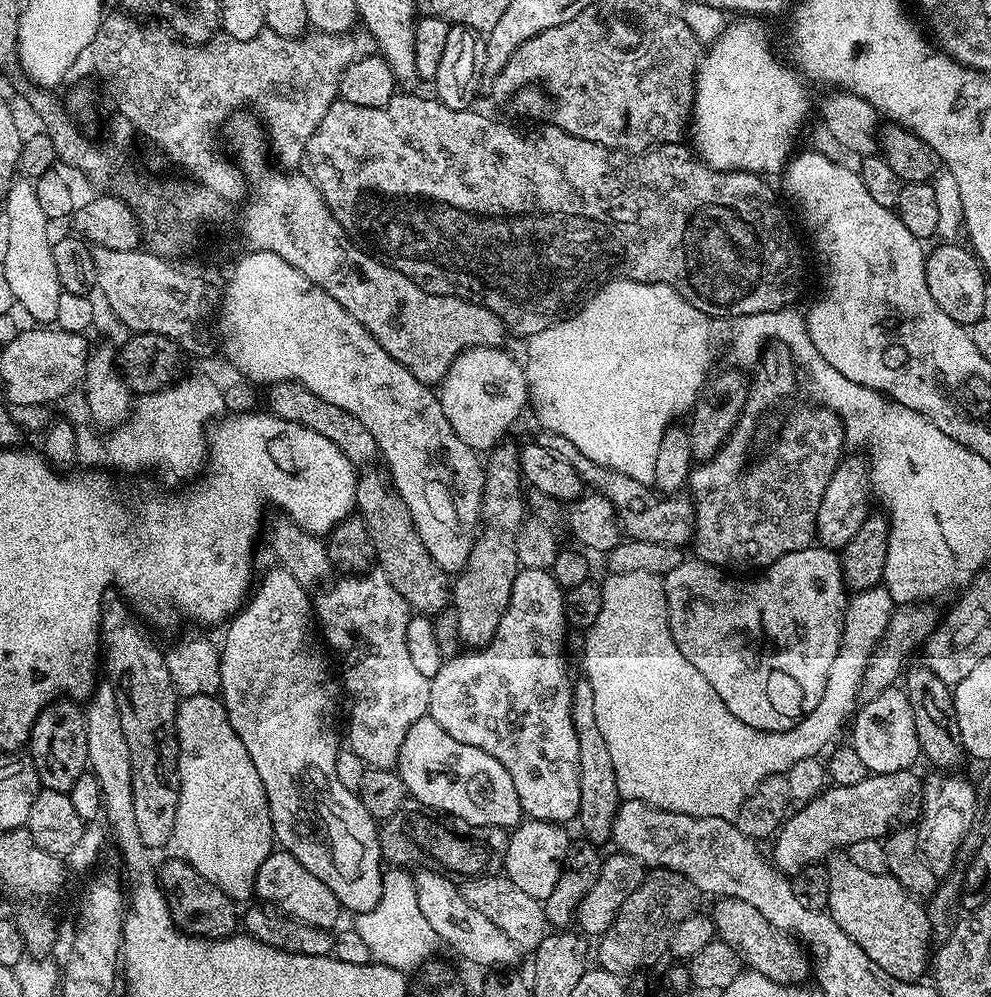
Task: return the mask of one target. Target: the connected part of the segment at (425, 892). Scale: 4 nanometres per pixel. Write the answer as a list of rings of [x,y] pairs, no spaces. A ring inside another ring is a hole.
[[[443,871],[416,872],[416,890],[418,892],[418,906],[425,916],[426,922],[430,922],[430,930],[438,934],[443,945],[453,948],[464,960],[472,964],[481,964],[484,968],[492,968],[495,964],[512,964],[518,955],[518,947],[511,941],[482,910],[474,910],[462,898],[460,889],[455,879],[449,878]]]

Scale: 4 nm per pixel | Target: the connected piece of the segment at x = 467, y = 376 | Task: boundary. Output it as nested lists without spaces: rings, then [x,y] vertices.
[[[467,348],[450,366],[438,385],[442,410],[454,426],[454,434],[466,442],[466,446],[484,454],[505,439],[512,423],[520,416],[523,408],[530,404],[528,379],[523,363],[510,353],[498,348]]]

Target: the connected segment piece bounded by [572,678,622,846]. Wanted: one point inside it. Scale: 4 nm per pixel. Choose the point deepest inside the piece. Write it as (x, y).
(600, 798)

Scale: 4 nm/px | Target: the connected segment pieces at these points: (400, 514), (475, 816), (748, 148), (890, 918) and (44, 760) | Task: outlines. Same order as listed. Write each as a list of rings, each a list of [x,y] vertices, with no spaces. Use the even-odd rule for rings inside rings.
[[[372,466],[359,473],[356,481],[356,508],[359,516],[366,522],[366,530],[370,530],[370,538],[374,542],[376,564],[384,571],[386,578],[406,598],[409,609],[420,614],[435,614],[450,604],[449,577],[430,558],[430,550],[422,542],[418,530],[414,526],[414,518],[410,518],[410,510],[406,502],[392,485],[392,478],[387,471]]]
[[[429,716],[419,719],[407,731],[396,771],[409,795],[416,798],[421,807],[448,812],[469,827],[496,825],[510,830],[523,821],[518,792],[505,766],[484,750],[458,742]]]
[[[752,18],[737,20],[740,20],[737,24],[729,23],[719,38],[703,53],[700,69],[696,71],[690,144],[695,155],[714,170],[755,172],[772,178],[775,172],[776,175],[783,173],[786,161],[797,147],[796,135],[803,130],[804,123],[808,120],[808,92],[804,89],[803,82],[790,69],[783,68],[776,61],[775,54],[764,41],[763,30],[756,25],[759,23]]]
[[[833,854],[826,861],[828,877],[830,878],[830,898],[828,899],[827,913],[832,916],[834,922],[841,927],[851,940],[876,963],[876,967],[882,969],[899,980],[919,981],[924,971],[930,968],[930,949],[934,939],[931,930],[931,922],[925,905],[918,902],[917,897],[911,896],[904,889],[902,882],[893,880],[887,875],[879,876],[870,874],[858,866],[846,854]]]
[[[57,698],[43,708],[34,722],[26,745],[27,751],[32,751],[30,759],[41,785],[50,790],[68,793],[74,782],[78,782],[78,778],[82,778],[82,774],[89,771],[85,709],[76,704],[79,703],[70,698]]]

